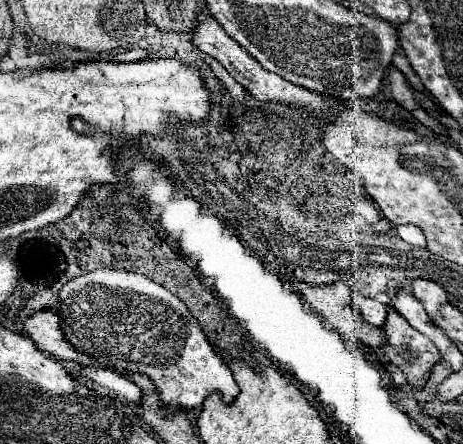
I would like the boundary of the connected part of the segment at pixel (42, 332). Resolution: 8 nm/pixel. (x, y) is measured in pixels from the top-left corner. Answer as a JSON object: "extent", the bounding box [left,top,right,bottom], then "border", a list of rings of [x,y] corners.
{"extent":[26,310,94,364],"border":[[[40,310],[32,314],[26,320],[26,332],[38,346],[48,356],[54,356],[58,360],[70,360],[78,364],[94,364],[94,356],[90,354],[80,354],[70,342],[66,342],[66,336],[62,334],[60,328],[60,318],[54,316],[50,310]]]}

